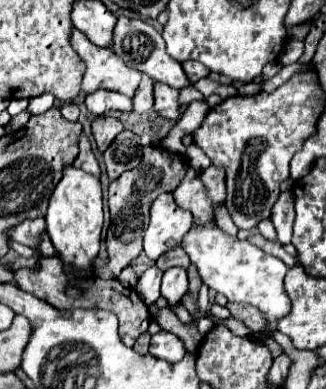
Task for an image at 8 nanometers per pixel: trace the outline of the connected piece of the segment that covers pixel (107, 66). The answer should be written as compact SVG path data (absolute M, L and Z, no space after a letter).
M73 29L71 43L73 43L73 49L87 65L83 85L81 85L85 93L107 89L107 91L123 93L127 97L135 95L141 81L139 71L135 71L133 67L127 67L127 63L123 63L123 59L119 59L119 55L115 55L111 49L93 45L77 29Z

